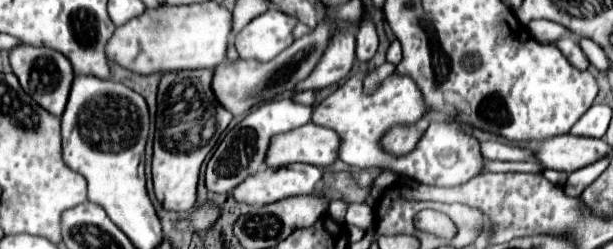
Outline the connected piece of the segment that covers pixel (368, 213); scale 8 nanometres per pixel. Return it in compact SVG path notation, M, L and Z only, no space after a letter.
M351 203L349 209L347 209L345 221L367 231L369 227L373 227L373 221L375 221L375 219L373 219L373 209L367 207L365 203Z

